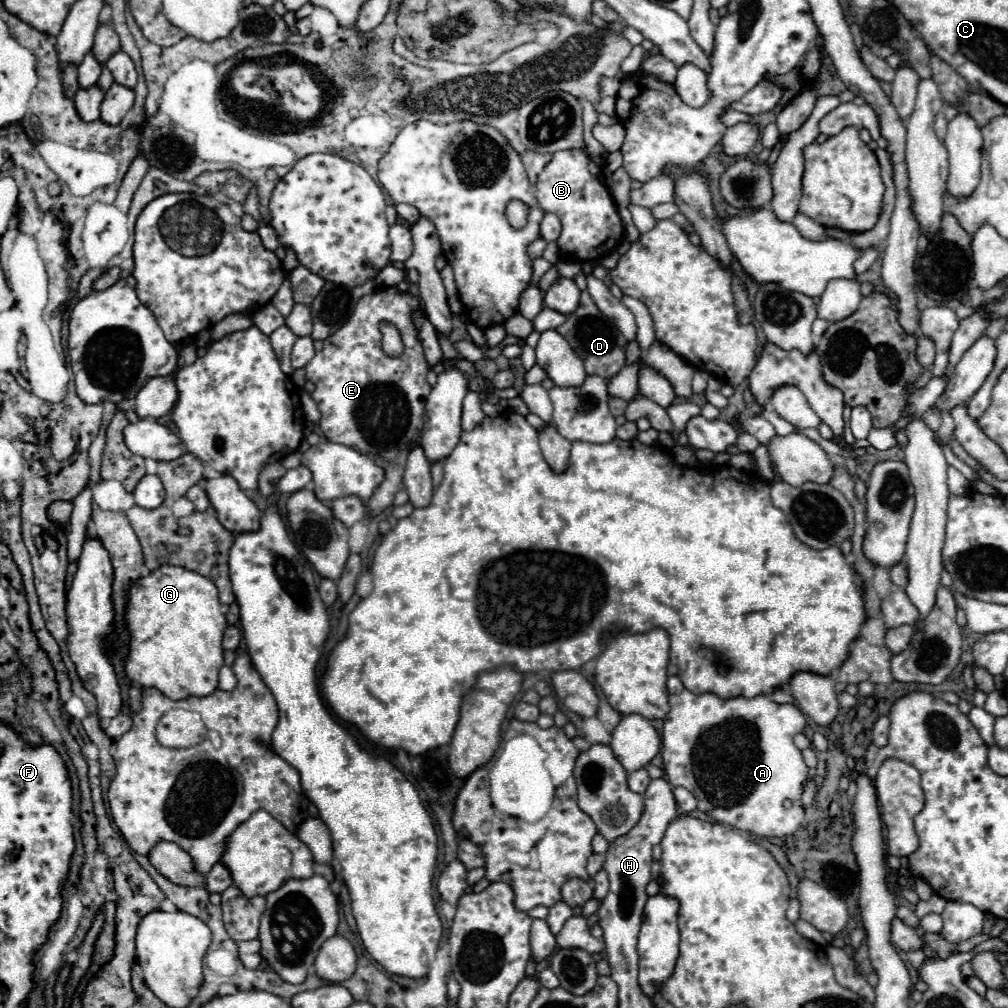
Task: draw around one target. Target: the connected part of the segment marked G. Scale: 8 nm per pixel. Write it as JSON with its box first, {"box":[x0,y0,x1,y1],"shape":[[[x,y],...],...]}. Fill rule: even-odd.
{"box":[124,565,226,699],"shape":[[[160,565],[158,569],[150,571],[148,575],[144,575],[144,577],[140,577],[140,579],[136,579],[136,581],[130,583],[130,587],[128,587],[128,603],[126,603],[126,611],[124,611],[124,621],[126,621],[126,629],[130,633],[130,641],[128,641],[128,661],[124,665],[124,673],[126,673],[126,677],[132,683],[136,683],[140,687],[156,687],[156,689],[160,689],[170,699],[184,699],[184,697],[190,697],[190,695],[202,697],[202,695],[210,695],[212,691],[216,691],[216,687],[218,687],[218,669],[224,663],[224,659],[222,659],[222,653],[224,653],[224,649],[222,649],[222,635],[224,635],[224,629],[226,629],[226,617],[220,611],[218,589],[216,589],[216,585],[208,577],[202,577],[200,573],[188,571],[184,567]]]}

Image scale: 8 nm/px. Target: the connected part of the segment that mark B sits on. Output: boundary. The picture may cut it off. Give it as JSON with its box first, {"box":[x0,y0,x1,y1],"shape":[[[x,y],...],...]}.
{"box":[536,151,624,261],"shape":[[[558,151],[554,153],[552,161],[544,167],[544,171],[538,175],[538,183],[536,183],[536,199],[540,207],[544,211],[558,215],[562,221],[562,233],[556,241],[560,255],[564,259],[574,259],[574,261],[598,261],[602,255],[612,253],[624,237],[624,225],[616,211],[614,199],[610,191],[604,187],[604,183],[598,177],[590,175],[588,163],[590,163],[590,157],[584,151]]]}

